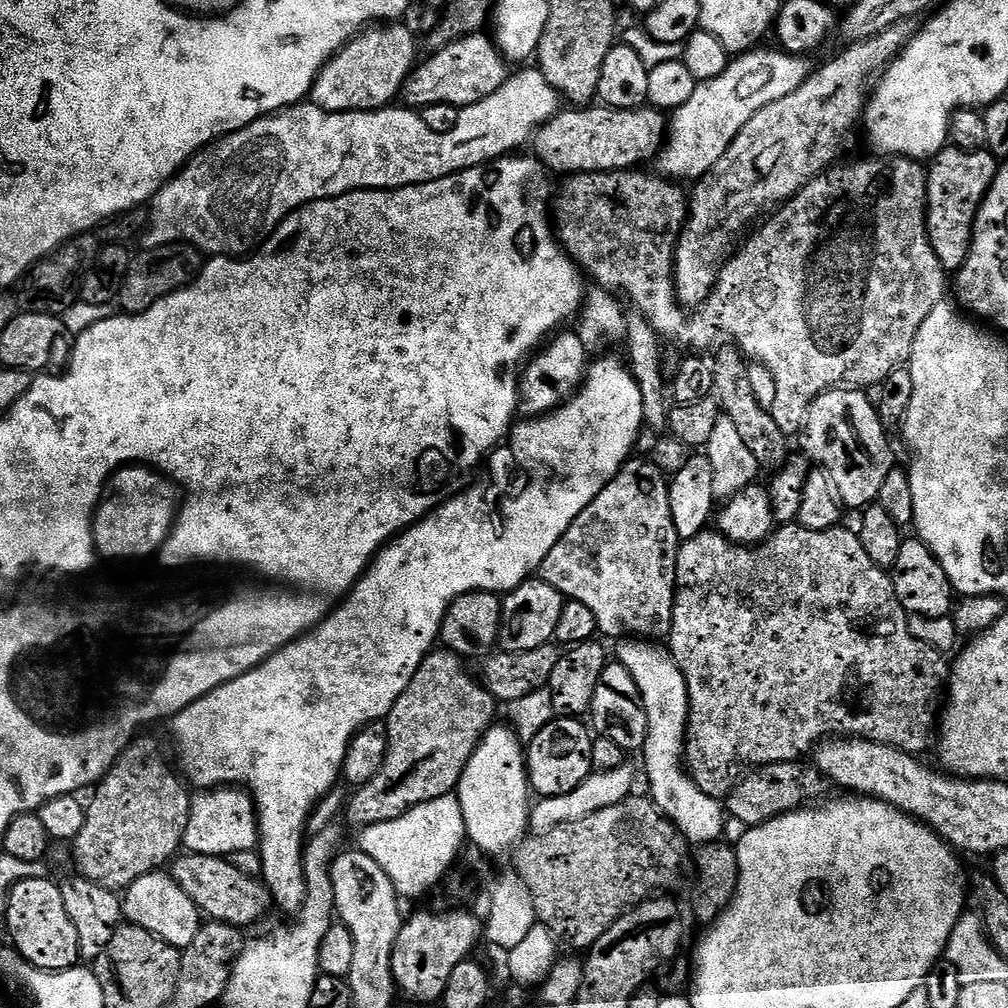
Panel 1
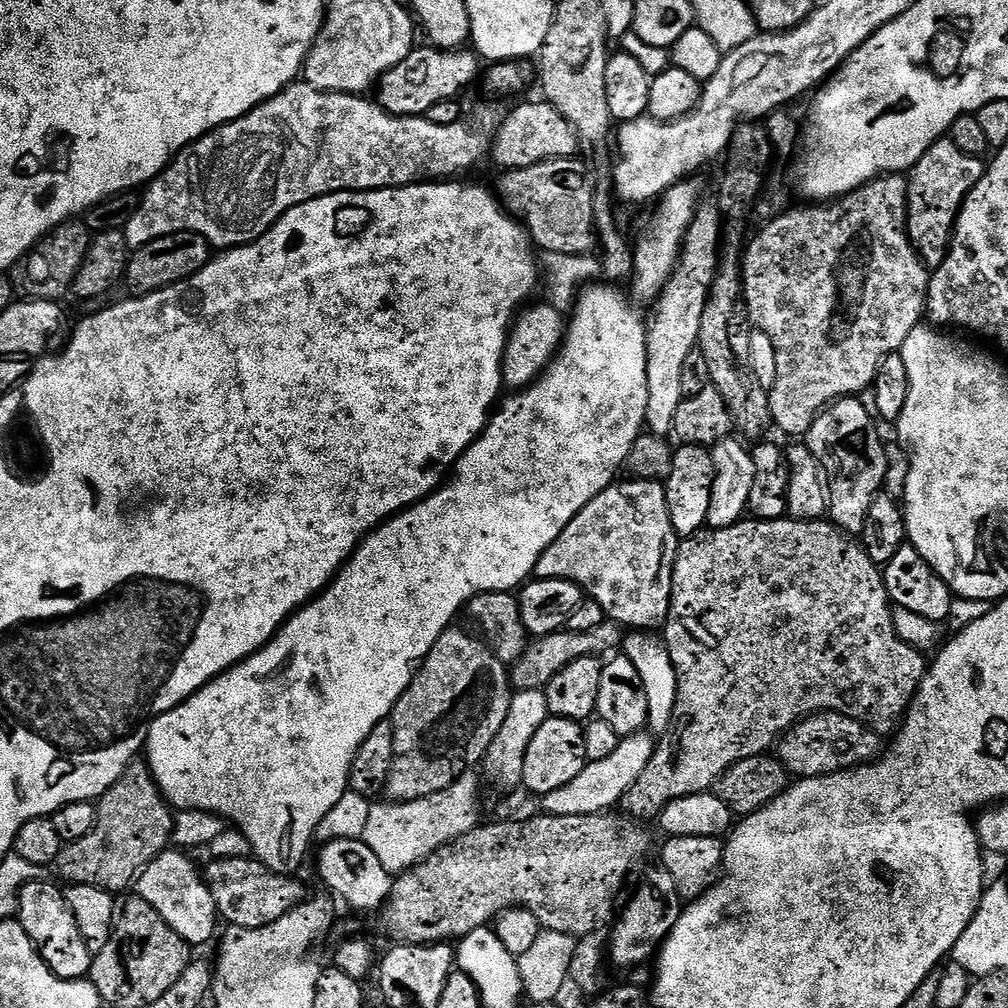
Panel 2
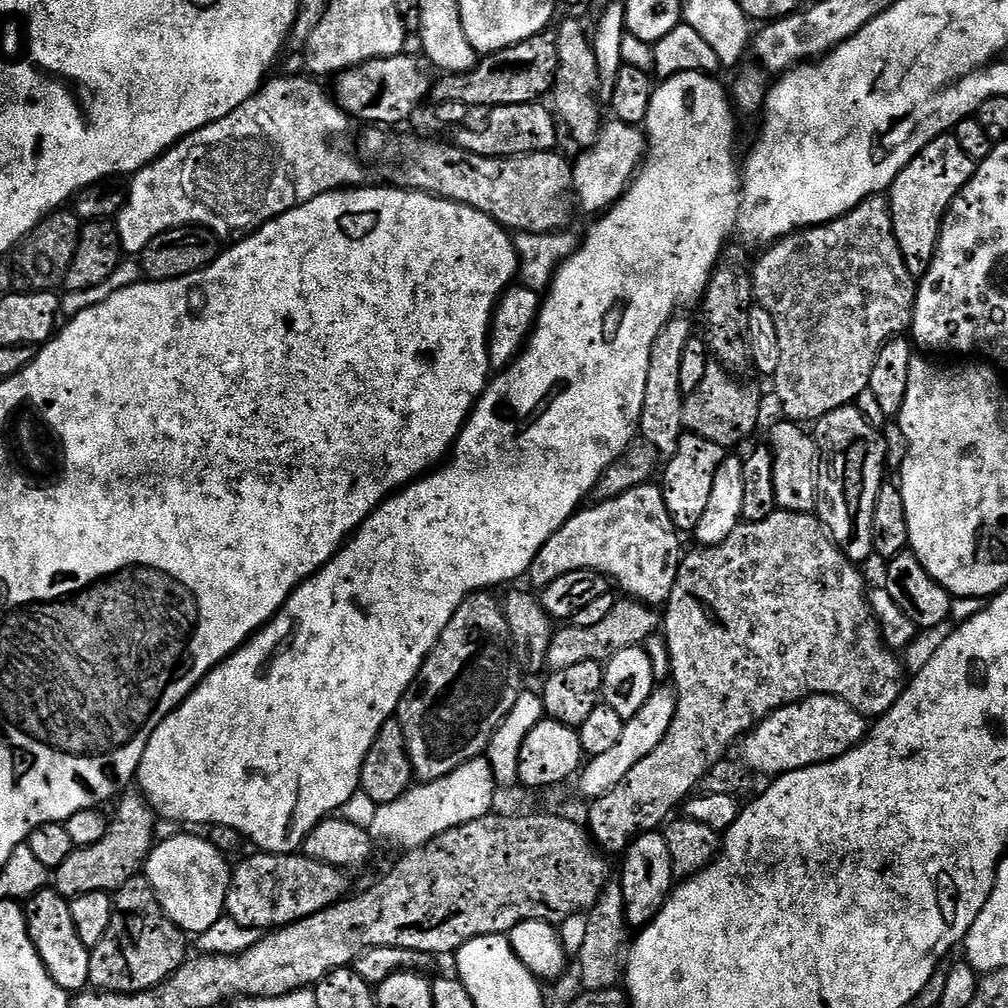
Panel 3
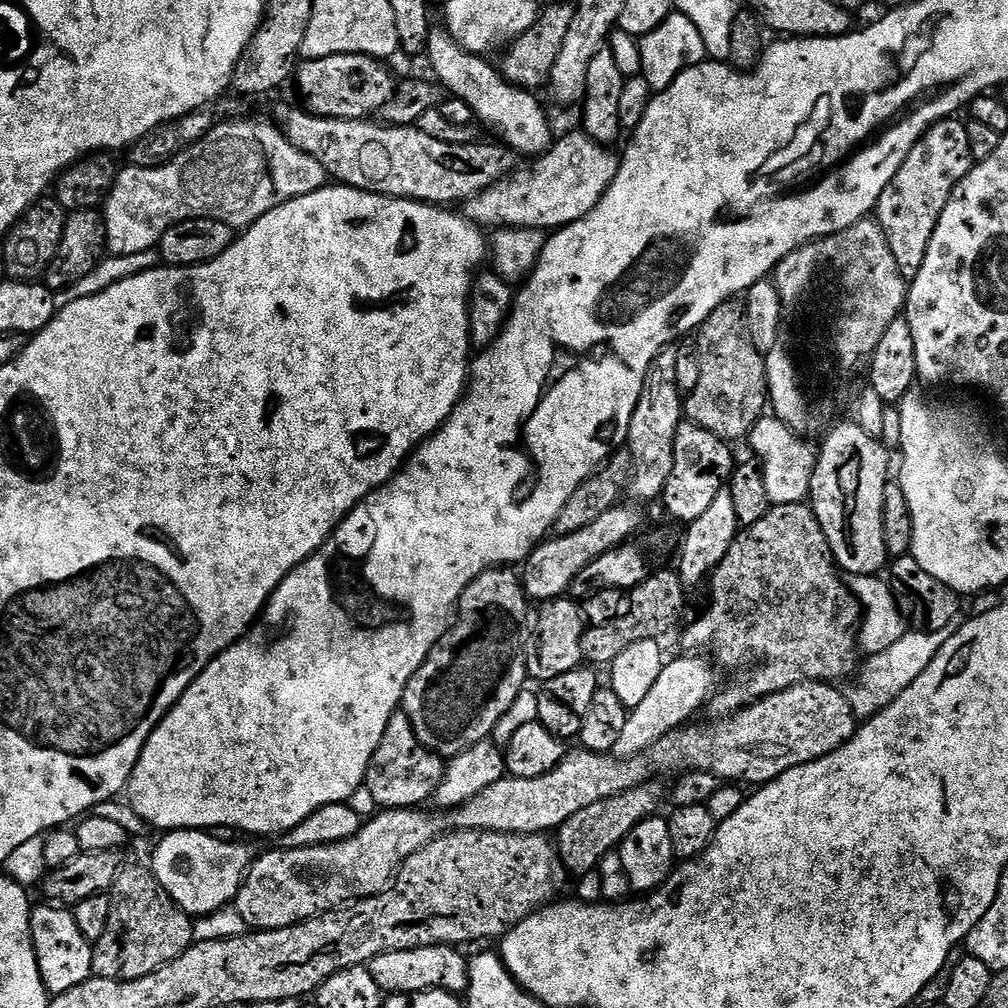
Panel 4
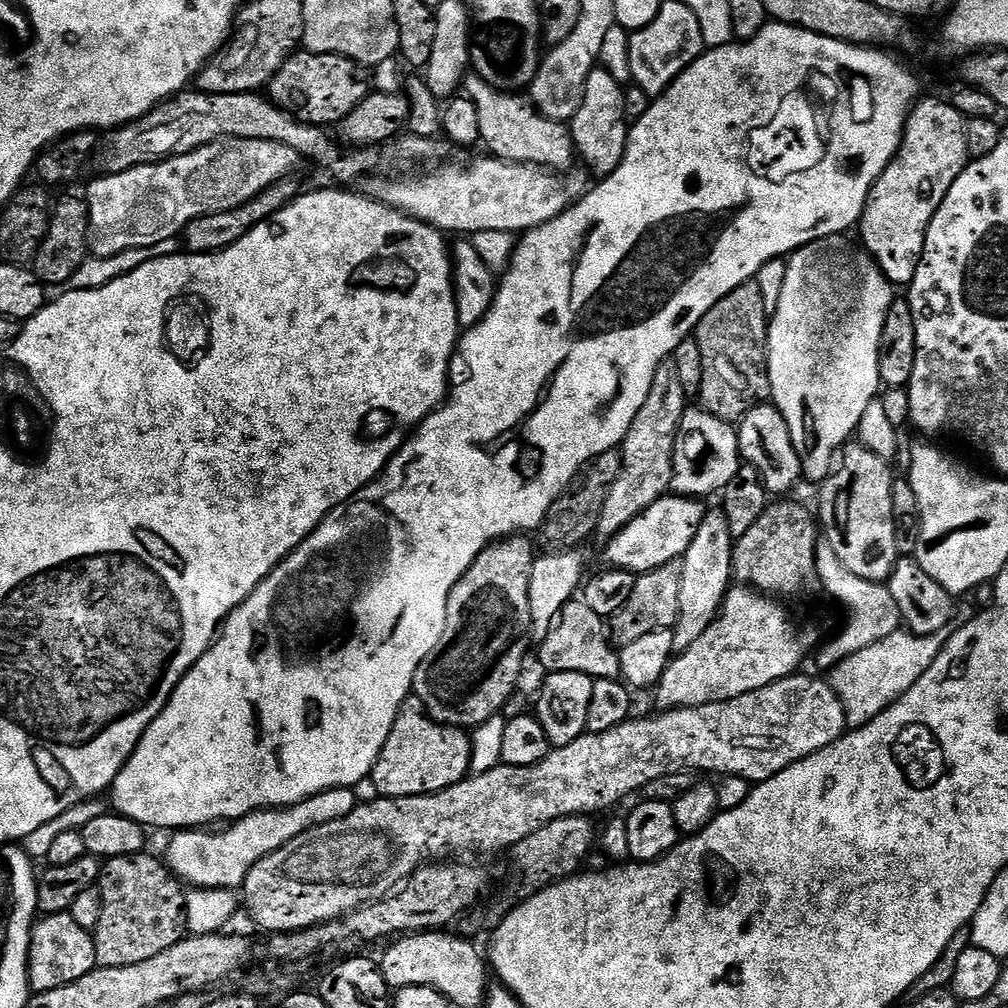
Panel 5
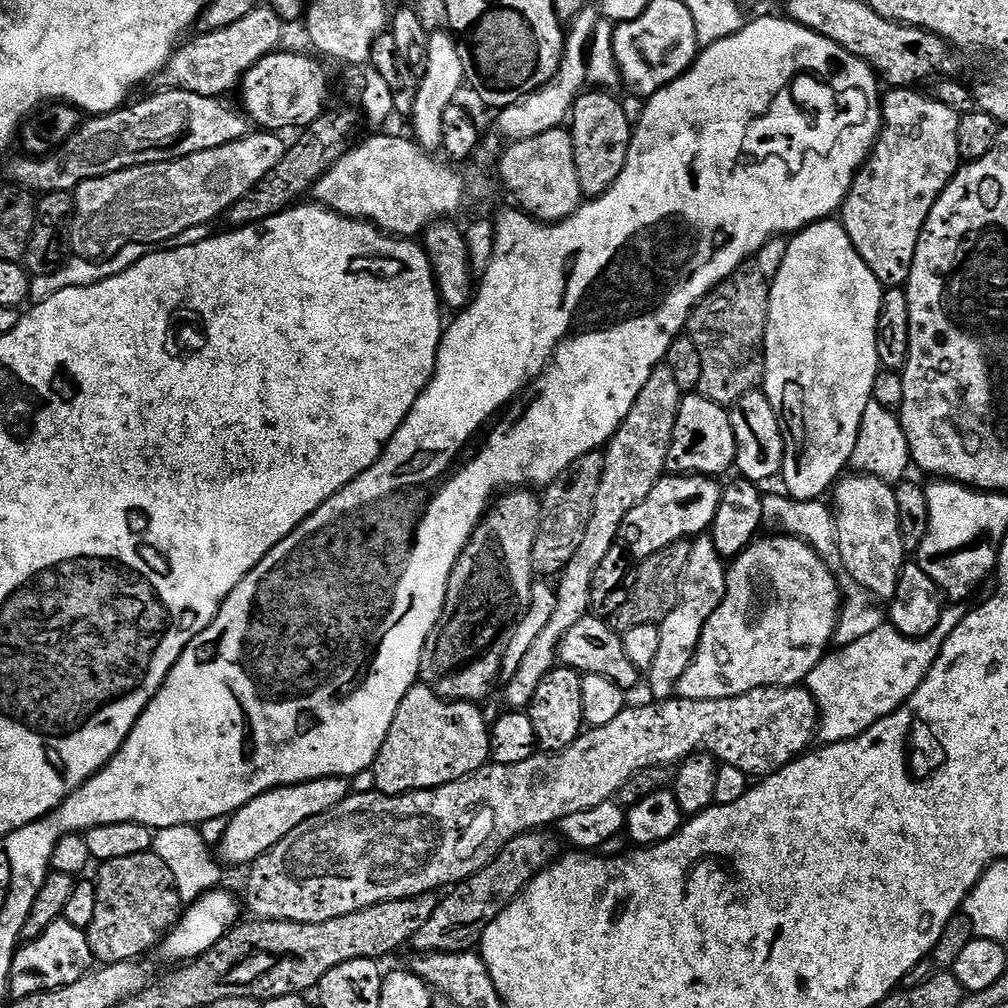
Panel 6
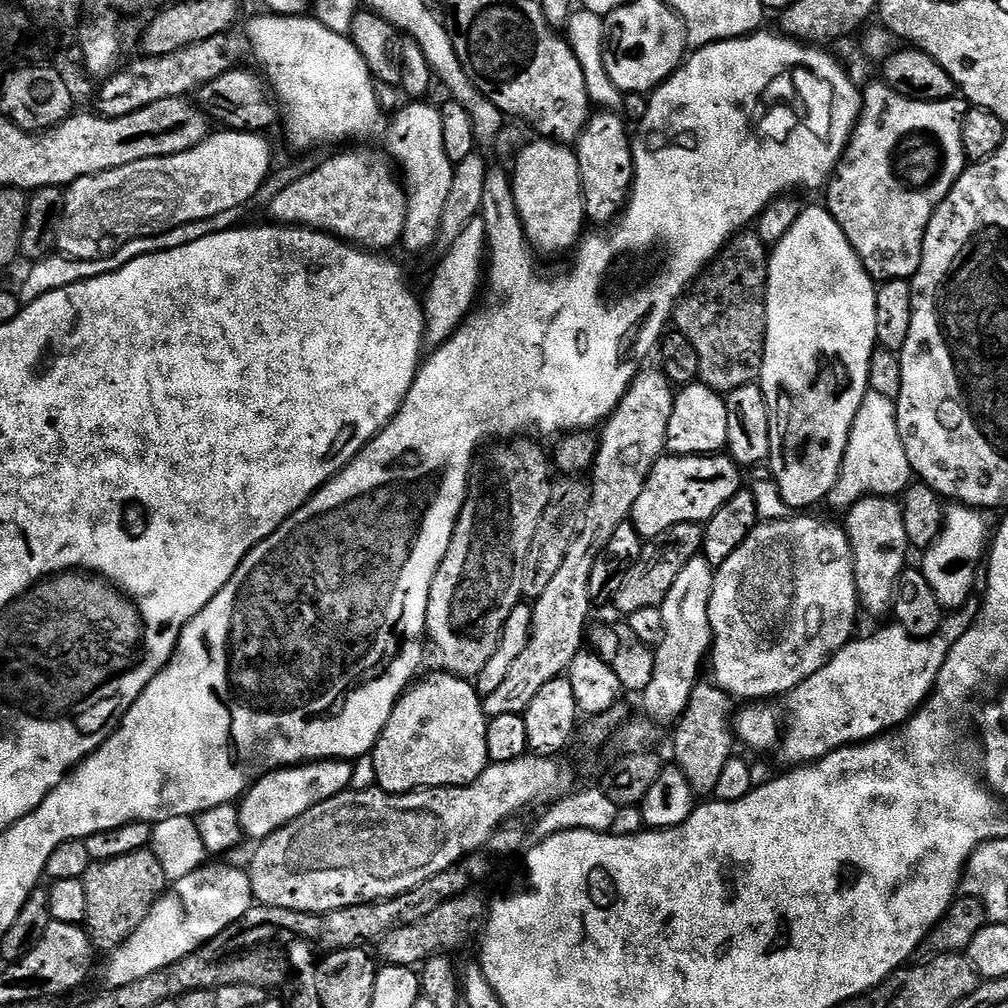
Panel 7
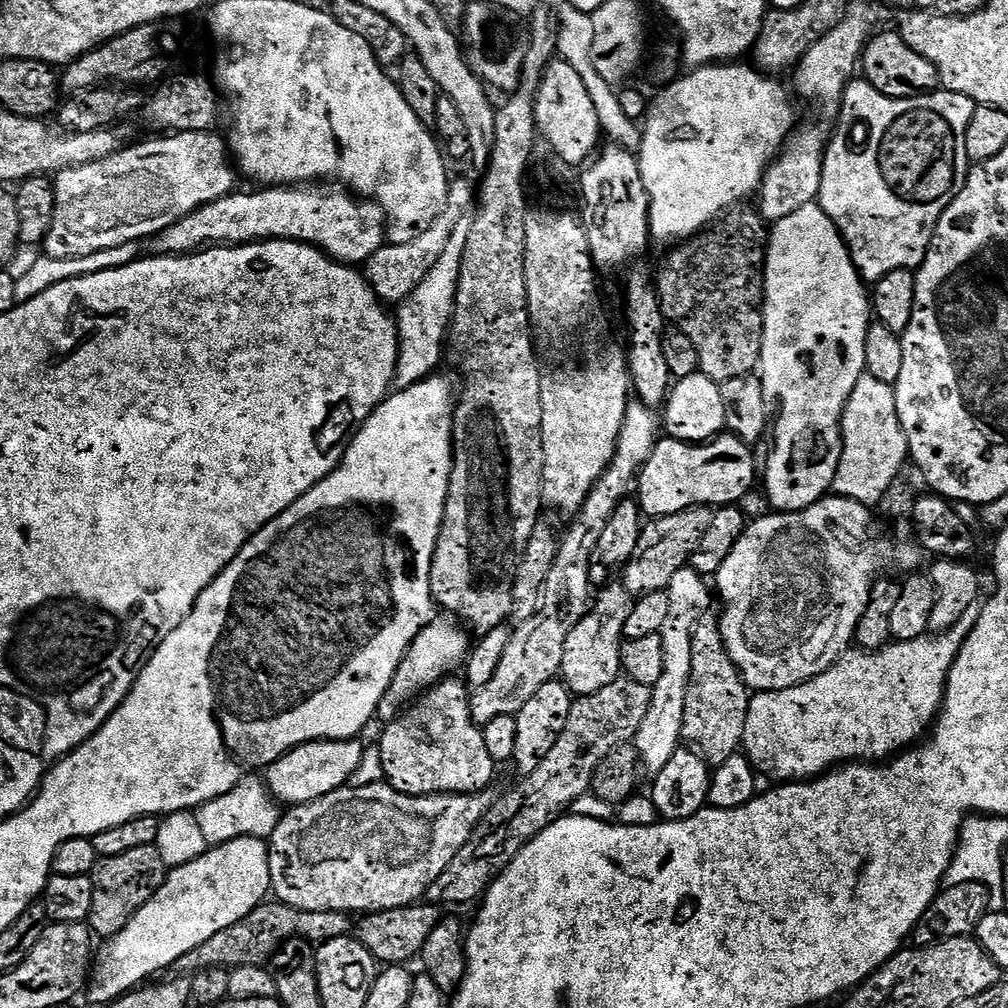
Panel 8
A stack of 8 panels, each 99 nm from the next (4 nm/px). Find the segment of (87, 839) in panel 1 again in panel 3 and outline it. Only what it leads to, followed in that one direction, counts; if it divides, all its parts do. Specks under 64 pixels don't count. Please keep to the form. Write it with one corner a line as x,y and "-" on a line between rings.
125,795
115,805
116,813
111,813
108,833
106,838
102,838
102,842
94,842
94,846
76,848
70,854
70,858
66,858
66,862
62,862
62,866
58,866
51,873
51,887
59,896
71,898
91,892
115,893
125,881
145,867
148,853
154,847
155,824
158,817
148,807
143,795
135,795

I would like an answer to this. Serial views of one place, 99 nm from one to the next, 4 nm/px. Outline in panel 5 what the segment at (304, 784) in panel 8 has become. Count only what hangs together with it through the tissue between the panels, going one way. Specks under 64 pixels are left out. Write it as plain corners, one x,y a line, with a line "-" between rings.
350,788
326,790
306,798
302,802
292,804
288,808
269,808
251,812
238,821
229,823
221,836
211,836
208,830
180,830
168,844
166,863
172,869
177,880
196,890
205,888
239,889
250,870
262,858
274,854
286,842
298,838
298,834
306,834
316,826
334,822
338,818
346,818
355,810
358,801
356,793

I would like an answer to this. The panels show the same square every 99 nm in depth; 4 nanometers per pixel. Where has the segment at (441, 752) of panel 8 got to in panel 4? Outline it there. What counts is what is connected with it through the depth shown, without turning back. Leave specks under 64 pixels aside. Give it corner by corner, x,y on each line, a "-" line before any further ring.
397,710
386,722
386,734
382,734
382,742
378,742
378,750
374,750
374,758
370,758
370,766
364,775
363,787
374,794
374,802
384,810
389,808
419,809
427,800
436,795
436,787
444,777
445,761
431,752
416,737
410,718
402,710

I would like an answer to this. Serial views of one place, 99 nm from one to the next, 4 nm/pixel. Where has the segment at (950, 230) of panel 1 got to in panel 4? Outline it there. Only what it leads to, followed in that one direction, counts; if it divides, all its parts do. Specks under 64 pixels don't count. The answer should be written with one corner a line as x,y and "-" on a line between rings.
960,118
939,120
928,128
876,203
875,219
879,220
886,234
886,242
890,242
898,270
902,270
904,279
909,282
918,270
922,270
922,262
926,262
926,250
930,238
934,238
934,226
938,226
938,218
942,218
942,210
946,210
952,191
974,167
970,142
966,138
967,129
967,123

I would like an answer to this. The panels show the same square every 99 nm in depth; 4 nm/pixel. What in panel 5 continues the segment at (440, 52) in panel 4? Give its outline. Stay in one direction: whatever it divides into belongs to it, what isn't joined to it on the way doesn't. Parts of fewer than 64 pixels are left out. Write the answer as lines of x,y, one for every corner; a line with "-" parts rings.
469,75
462,88
476,107
483,147
488,147
487,151
496,159
509,160
511,164
535,164
549,170
573,167
572,130
567,123
543,116
527,99
519,100
519,95
502,93
478,75

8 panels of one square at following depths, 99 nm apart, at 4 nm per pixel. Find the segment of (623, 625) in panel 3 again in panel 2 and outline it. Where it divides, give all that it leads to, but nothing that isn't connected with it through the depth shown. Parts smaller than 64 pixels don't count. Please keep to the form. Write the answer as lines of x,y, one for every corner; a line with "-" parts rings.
605,622
602,626
594,626
594,630
582,630
581,632
561,630
549,636
533,639
525,648
522,658
518,658
516,663
511,665
510,679
513,689
516,692
543,690
548,687
554,674
566,670
566,666
570,666
570,662
578,662
578,658
587,656
607,657
609,654
615,653
621,644
622,628
615,622

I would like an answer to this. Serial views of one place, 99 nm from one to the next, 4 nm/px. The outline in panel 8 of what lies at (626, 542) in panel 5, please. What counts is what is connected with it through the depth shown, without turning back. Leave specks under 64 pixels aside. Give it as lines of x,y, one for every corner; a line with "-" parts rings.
721,434
714,440
702,444
687,444
684,440
671,438
657,439
656,449
650,454
650,458
640,469
638,477
638,503
641,513
645,517
669,516
678,514
687,508
701,506
736,506
748,491
754,488
758,480
758,464
752,457
753,449
743,444
737,436

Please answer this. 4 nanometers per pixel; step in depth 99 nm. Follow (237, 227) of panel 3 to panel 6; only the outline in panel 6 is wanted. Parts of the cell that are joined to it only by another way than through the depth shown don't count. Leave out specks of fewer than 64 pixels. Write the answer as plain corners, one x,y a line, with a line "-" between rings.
260,130
255,134
249,134
244,139
227,144
226,146
218,146
214,150
202,150
198,154
190,154
183,156
177,160
170,162
162,162
161,164
147,164
146,166
134,166
126,170
118,170
114,174
106,174
102,178
94,178
82,182
75,190
74,199
76,202
76,212
72,216
72,234
70,237
70,248
73,248
75,255
81,260
95,260
97,262
116,256
122,251
127,244
147,244
149,246
163,245
164,241
174,238
178,234
182,234
186,230
190,230
194,226
202,226
203,224
212,224
215,216
223,217
229,208
233,208
244,195
247,194
253,186
258,182
262,182
262,178
266,178
266,174
270,174
270,170
274,170
274,166
278,166
278,162
284,157
285,141
280,141
281,137
276,134
269,134
267,131

